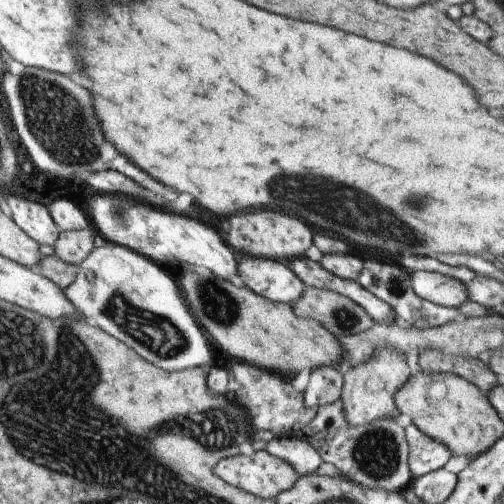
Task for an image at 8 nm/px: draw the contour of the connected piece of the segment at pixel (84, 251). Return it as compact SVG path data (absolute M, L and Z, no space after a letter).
M92 226L84 230L61 231L54 245L54 256L63 263L78 266L93 249Z

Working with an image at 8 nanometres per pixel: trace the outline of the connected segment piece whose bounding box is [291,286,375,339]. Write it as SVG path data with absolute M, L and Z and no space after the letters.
M304 286L302 298L291 308L296 318L317 322L337 339L360 334L375 324L354 301L325 288Z

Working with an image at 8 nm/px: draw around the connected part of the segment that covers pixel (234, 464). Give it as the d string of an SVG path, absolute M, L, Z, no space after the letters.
M266 451L253 452L249 456L237 453L236 456L219 460L212 473L227 485L261 499L272 499L291 488L299 478L289 464L270 456Z

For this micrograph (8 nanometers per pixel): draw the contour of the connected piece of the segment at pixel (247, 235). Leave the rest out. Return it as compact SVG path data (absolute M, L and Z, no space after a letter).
M245 211L242 214L231 216L227 224L229 230L223 236L223 240L227 246L232 246L237 256L268 259L287 264L305 256L306 250L312 245L313 230L307 228L307 224L303 224L301 220L295 220L293 216L281 212Z

